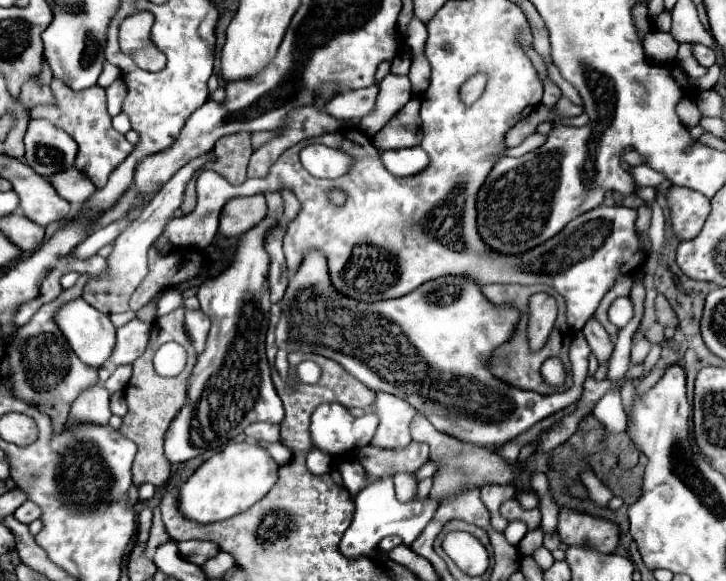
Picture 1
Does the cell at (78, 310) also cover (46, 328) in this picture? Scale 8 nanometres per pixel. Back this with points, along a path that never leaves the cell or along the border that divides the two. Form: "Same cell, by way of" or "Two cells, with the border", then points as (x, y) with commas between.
Two cells, with the border (82, 298), (62, 306), (55, 315), (55, 321), (59, 329), (67, 338), (77, 357)

